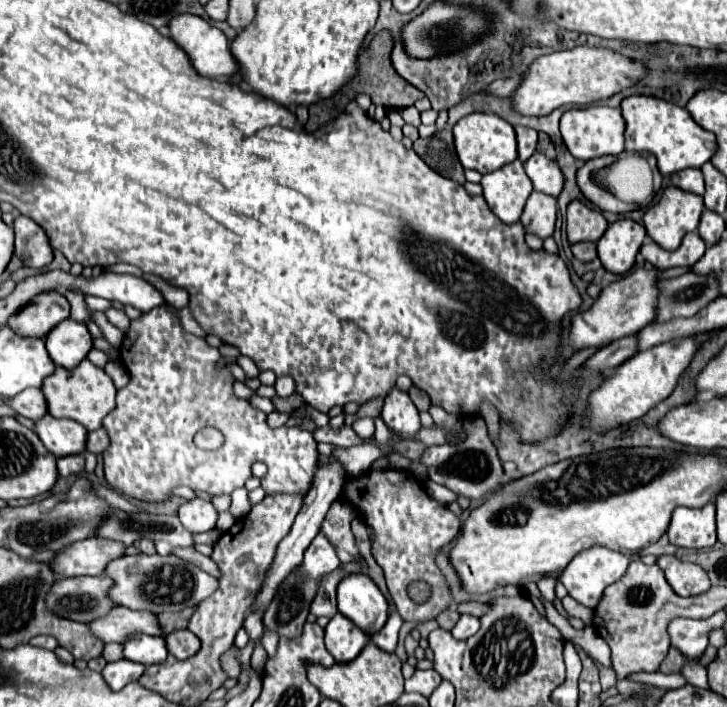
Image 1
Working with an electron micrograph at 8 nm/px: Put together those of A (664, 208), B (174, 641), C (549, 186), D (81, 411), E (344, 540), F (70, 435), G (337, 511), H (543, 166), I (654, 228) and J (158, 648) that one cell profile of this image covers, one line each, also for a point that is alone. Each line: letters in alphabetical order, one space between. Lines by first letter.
A I
B
C H
D
E G
F
J

